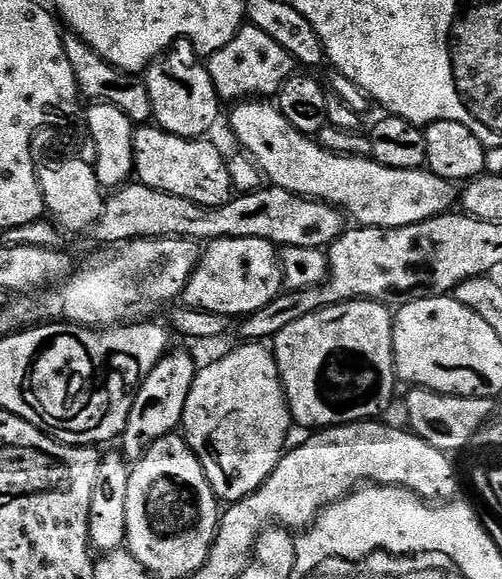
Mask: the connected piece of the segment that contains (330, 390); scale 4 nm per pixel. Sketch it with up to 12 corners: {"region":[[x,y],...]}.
{"region":[[352,298],[273,337],[307,430],[378,421],[393,312]]}

